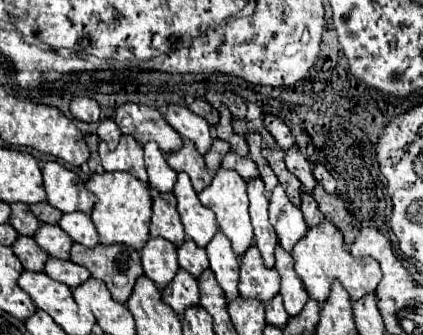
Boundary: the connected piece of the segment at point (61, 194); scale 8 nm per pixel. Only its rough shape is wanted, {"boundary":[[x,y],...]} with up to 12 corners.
{"boundary":[[45,162],[47,202],[91,214],[95,196],[57,162]]}

